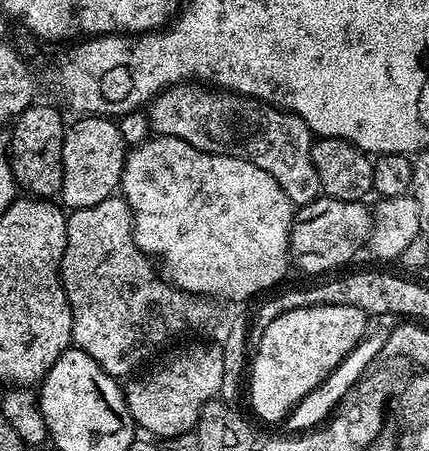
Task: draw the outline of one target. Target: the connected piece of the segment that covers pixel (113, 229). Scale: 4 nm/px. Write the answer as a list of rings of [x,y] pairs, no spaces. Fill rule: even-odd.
[[[112,197],[101,201],[101,205],[89,205],[67,215],[67,240],[61,278],[71,306],[74,346],[89,353],[89,357],[93,357],[93,361],[97,361],[105,373],[116,377],[138,372],[138,367],[158,347],[165,346],[170,339],[185,334],[187,330],[201,330],[215,315],[216,304],[212,300],[202,295],[191,295],[174,283],[166,282],[156,264],[137,246],[131,210],[122,197]]]

